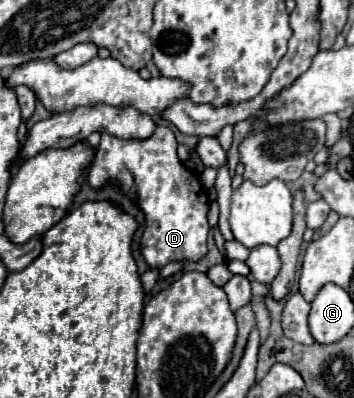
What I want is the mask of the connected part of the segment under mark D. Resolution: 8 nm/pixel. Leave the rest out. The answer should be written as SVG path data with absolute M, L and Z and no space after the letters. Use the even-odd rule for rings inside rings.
M156 127L148 139L118 139L104 133L88 167L88 183L100 187L108 179L122 183L122 191L138 201L146 215L146 231L142 235L142 255L150 267L164 267L178 259L198 261L206 255L206 221L208 191L202 189L198 175L188 169L176 155L176 137L168 127Z

